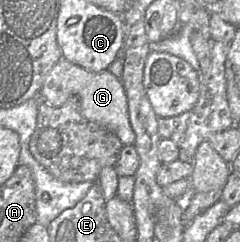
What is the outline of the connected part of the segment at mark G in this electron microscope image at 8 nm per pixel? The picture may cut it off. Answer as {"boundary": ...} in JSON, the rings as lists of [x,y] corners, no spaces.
{"boundary":[[[61,57],[47,74],[39,96],[40,100],[52,107],[61,107],[69,98],[75,97],[84,118],[113,132],[123,146],[133,145],[135,142],[123,83],[108,69],[100,72],[89,71]]]}

